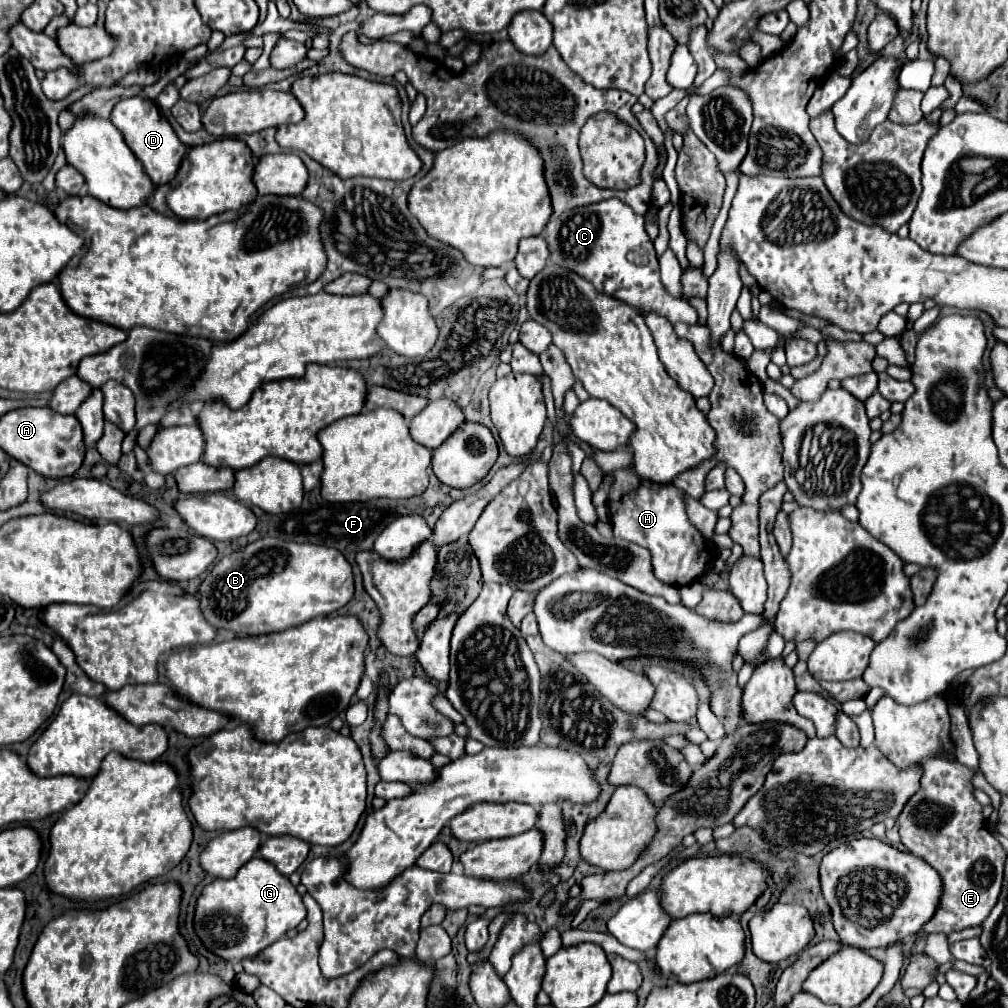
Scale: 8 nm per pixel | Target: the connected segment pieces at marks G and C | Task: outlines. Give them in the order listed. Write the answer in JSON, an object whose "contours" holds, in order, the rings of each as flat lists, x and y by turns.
{"contours":[[[252,857,232,879,214,879,208,883,194,911,194,931,202,945,226,961,242,961,258,955,262,949,284,937,288,929,298,927,306,917,306,907,288,877,278,873,270,861]],[[606,199,580,209,570,209,568,213,550,219,546,227,546,241,550,245,552,263,580,273,592,281,600,293,634,307,640,315,652,311,666,317,672,325,678,321,698,321,696,309,686,299,672,297,660,283,658,259,652,239,646,233,644,217,636,215,620,199]]]}

